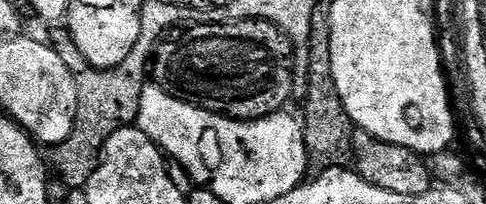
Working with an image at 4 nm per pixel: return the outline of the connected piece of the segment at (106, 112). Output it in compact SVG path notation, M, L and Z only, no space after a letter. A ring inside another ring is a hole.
M144 45L132 48L130 57L117 67L97 69L87 65L75 72L78 89L76 106L76 127L65 143L59 144L60 171L64 175L76 175L80 181L87 181L92 170L100 162L104 143L118 129L135 124L140 118L140 94L144 92L145 80L140 80L140 62L148 55Z

